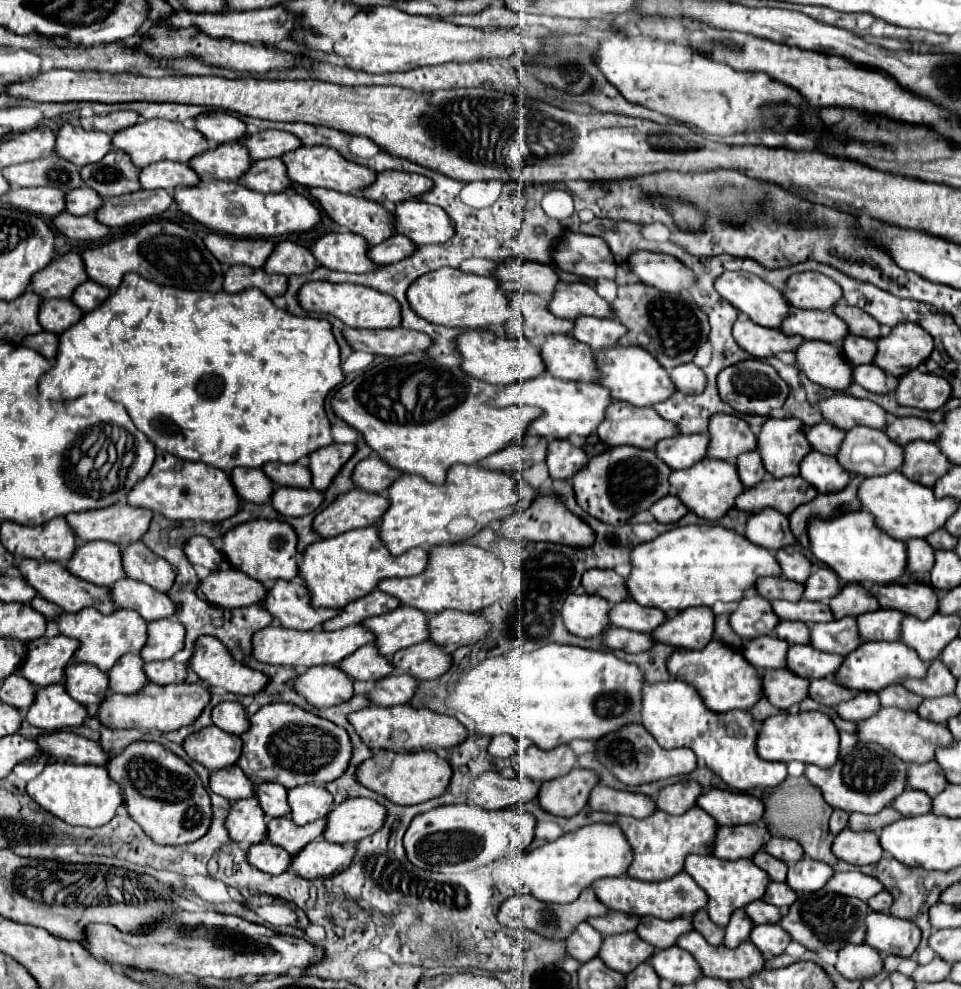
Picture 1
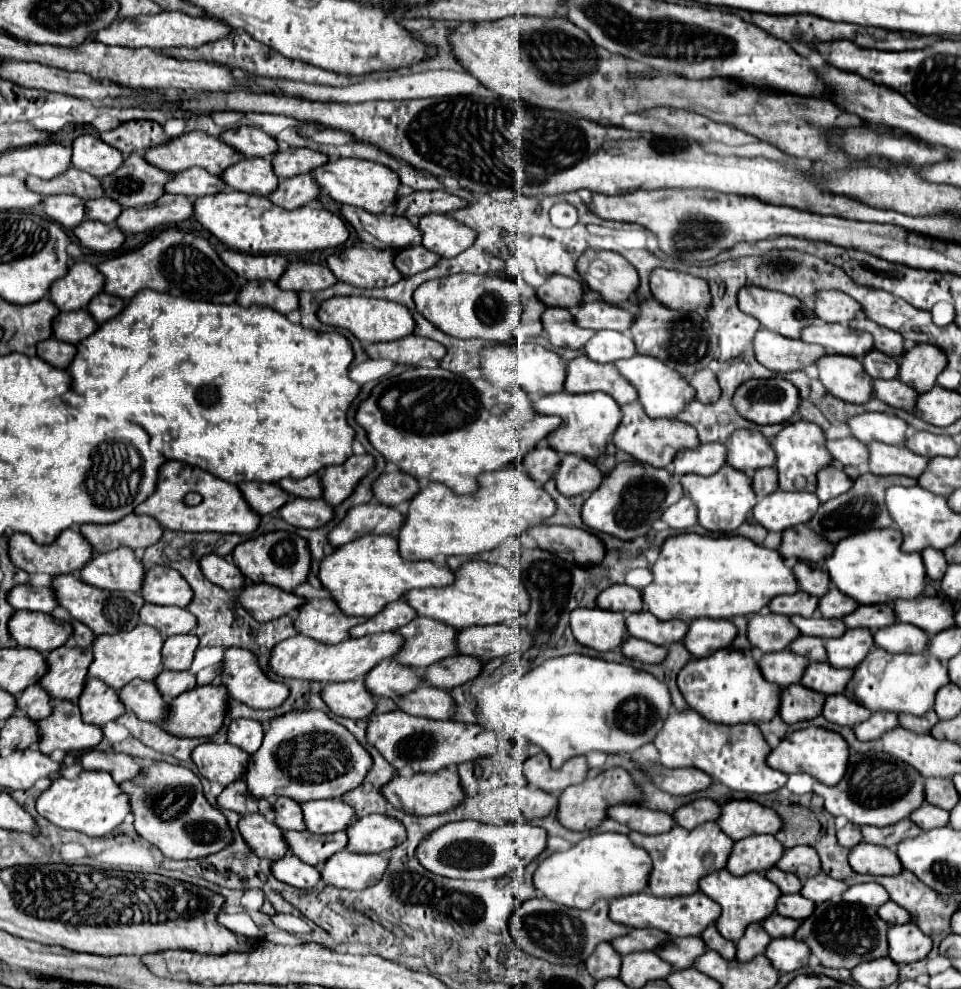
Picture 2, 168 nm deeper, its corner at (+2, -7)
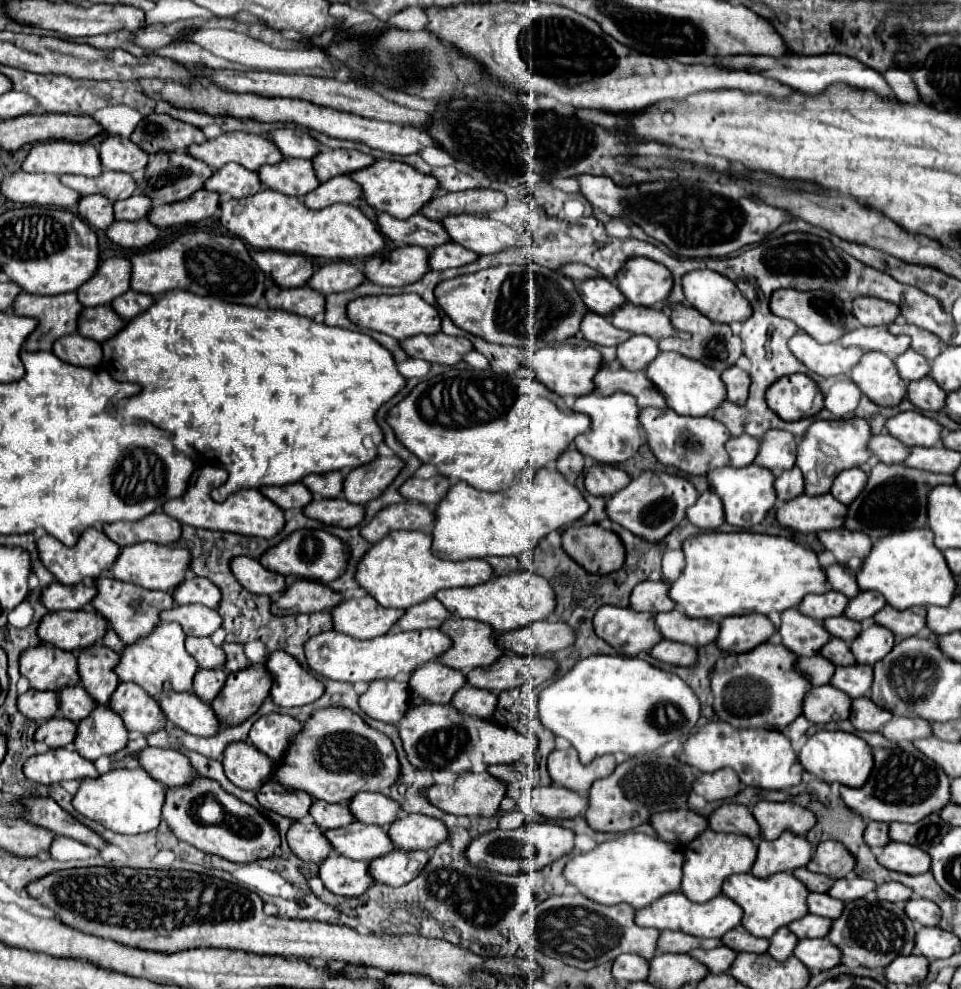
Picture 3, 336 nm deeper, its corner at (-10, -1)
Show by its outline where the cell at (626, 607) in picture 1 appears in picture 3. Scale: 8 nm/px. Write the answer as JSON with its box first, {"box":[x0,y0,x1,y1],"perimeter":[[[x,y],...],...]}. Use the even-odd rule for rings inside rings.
{"box":[655,609,719,647],"perimeter":[[[681,609],[657,613],[655,625],[665,639],[687,643],[687,645],[693,645],[693,647],[701,647],[701,645],[715,641],[717,633],[719,633],[719,621],[689,619],[681,613]]]}

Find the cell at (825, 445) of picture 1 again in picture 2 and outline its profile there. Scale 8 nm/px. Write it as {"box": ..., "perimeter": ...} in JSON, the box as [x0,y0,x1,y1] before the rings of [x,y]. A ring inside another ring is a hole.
{"box":[827,437,869,467],"perimeter":[[[845,437],[845,439],[835,439],[835,441],[827,441],[827,449],[833,455],[835,463],[839,467],[843,465],[855,465],[855,467],[863,467],[867,463],[869,451],[867,445],[861,443],[855,437]]]}

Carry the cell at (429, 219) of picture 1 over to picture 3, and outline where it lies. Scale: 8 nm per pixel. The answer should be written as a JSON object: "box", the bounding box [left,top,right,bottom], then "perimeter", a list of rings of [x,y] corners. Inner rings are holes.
{"box":[441,215,533,255],"perimeter":[[[449,215],[441,221],[449,237],[463,245],[465,249],[485,255],[497,253],[499,249],[515,247],[515,245],[533,245],[533,237],[529,231],[515,233],[507,225],[493,221],[489,217],[475,217],[475,215]]]}

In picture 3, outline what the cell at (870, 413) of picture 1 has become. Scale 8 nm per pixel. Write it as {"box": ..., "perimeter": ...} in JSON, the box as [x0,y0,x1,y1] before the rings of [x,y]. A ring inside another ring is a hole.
{"box":[887,411,943,447],"perimeter":[[[903,411],[887,419],[887,431],[907,447],[931,447],[941,441],[943,427],[919,411]]]}

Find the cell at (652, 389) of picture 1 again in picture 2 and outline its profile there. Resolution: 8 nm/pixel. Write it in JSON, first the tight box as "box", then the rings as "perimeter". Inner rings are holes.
{"box":[615,355,695,419],"perimeter":[[[635,355],[629,359],[621,359],[615,365],[619,367],[619,373],[625,379],[629,379],[631,385],[637,389],[639,401],[649,417],[671,417],[673,419],[687,407],[689,401],[695,399],[693,387],[689,387],[687,379],[683,379],[675,369],[665,367],[661,359],[653,359],[649,355]]]}

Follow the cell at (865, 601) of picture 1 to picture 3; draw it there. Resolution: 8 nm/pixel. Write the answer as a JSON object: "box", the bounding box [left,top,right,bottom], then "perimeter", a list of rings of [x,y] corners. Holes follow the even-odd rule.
{"box":[873,605,925,637],"perimeter":[[[885,605],[881,613],[877,613],[873,619],[875,623],[885,625],[893,633],[909,637],[925,629],[925,607],[909,607],[905,611],[899,611],[899,609],[893,609],[891,605]]]}

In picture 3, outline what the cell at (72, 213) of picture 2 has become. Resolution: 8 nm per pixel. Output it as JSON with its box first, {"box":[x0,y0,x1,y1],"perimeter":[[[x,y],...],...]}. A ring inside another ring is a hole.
{"box":[77,195,113,229],"perimeter":[[[85,195],[77,203],[77,213],[83,221],[97,229],[105,229],[113,223],[113,203],[103,195]]]}

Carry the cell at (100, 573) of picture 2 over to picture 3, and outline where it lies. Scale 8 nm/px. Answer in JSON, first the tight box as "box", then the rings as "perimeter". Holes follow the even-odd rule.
{"box":[109,543,189,591],"perimeter":[[[135,543],[123,547],[115,563],[109,567],[109,573],[119,581],[129,581],[133,585],[141,585],[145,589],[159,589],[159,591],[173,591],[179,581],[185,577],[189,569],[189,551],[181,547],[167,547],[157,543]]]}

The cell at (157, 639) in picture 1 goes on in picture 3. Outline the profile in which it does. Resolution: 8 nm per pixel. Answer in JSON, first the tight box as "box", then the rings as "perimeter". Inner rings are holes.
{"box":[185,637,225,669],"perimeter":[[[187,637],[185,649],[203,669],[217,669],[225,663],[225,653],[221,647],[213,645],[211,637]]]}

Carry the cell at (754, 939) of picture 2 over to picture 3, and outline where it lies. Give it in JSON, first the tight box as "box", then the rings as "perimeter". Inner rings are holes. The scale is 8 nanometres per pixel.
{"box":[767,927,797,961],"perimeter":[[[779,927],[775,935],[769,939],[767,953],[777,961],[785,961],[793,953],[795,943],[797,943],[797,937],[787,927]]]}

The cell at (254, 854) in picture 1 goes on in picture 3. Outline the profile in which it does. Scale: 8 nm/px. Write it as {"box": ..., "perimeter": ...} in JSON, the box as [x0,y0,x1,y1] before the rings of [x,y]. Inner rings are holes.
{"box":[319,853,373,897],"perimeter":[[[329,853],[329,857],[319,863],[319,877],[329,891],[343,897],[361,895],[373,883],[367,873],[367,863],[341,857],[337,853]]]}

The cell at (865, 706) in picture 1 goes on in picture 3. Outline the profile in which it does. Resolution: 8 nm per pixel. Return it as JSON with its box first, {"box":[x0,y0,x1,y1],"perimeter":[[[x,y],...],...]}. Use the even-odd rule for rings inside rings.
{"box":[881,717,931,741],"perimeter":[[[893,717],[889,723],[883,725],[881,735],[889,741],[915,741],[921,737],[931,735],[929,723],[921,717]]]}

